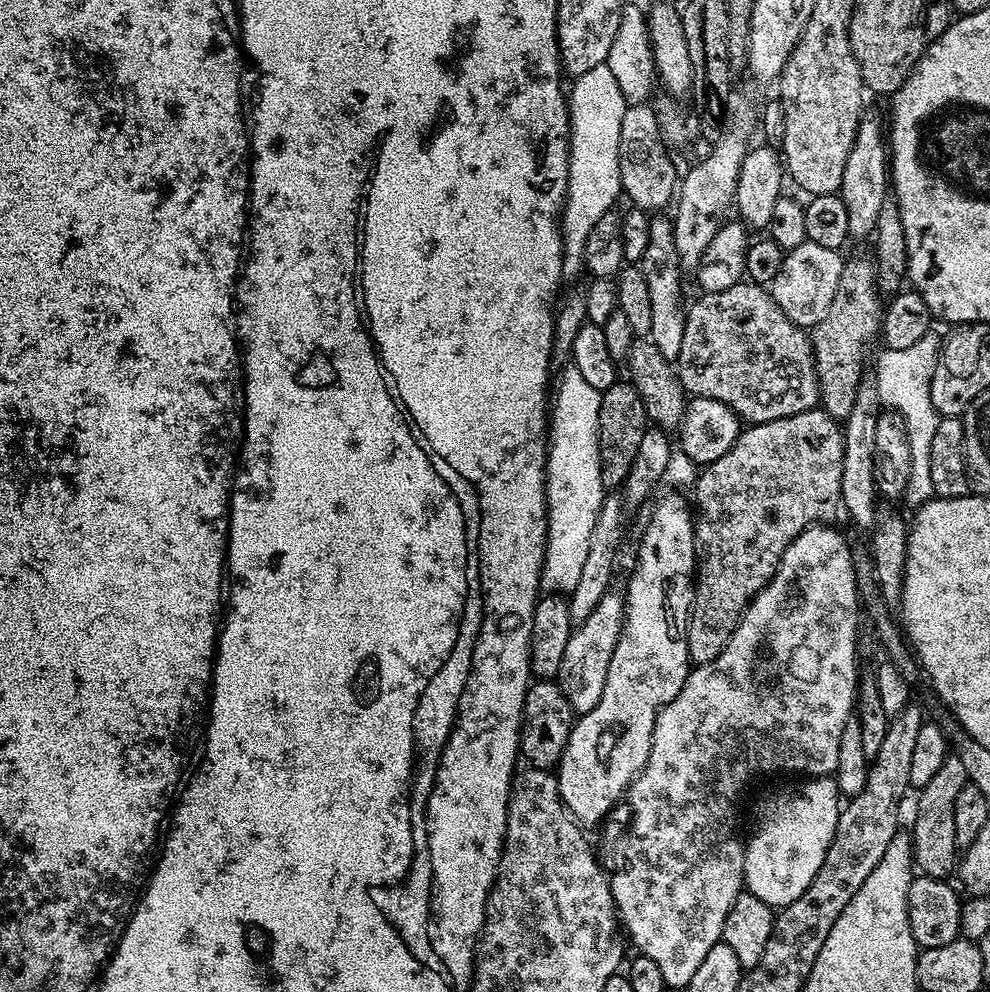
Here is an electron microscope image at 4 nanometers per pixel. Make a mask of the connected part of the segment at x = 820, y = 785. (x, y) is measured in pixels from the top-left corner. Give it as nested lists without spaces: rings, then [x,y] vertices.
[[[817,776],[797,784],[800,785],[793,792],[784,788],[761,806],[760,821],[752,837],[747,837],[744,850],[744,887],[774,910],[787,908],[790,902],[803,894],[810,882],[814,882],[814,874],[818,874],[818,866],[822,866],[822,858],[826,858],[826,850],[830,850],[830,842],[842,811],[842,795],[835,779]]]

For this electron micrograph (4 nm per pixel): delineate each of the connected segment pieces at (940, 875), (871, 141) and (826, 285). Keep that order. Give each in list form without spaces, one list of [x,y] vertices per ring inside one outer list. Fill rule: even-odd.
[[[950,754],[942,762],[938,774],[926,782],[926,786],[919,789],[916,800],[916,817],[912,820],[910,835],[912,837],[912,859],[915,867],[923,875],[933,876],[936,880],[948,880],[949,877],[957,871],[958,868],[958,849],[956,847],[956,835],[954,834],[954,802],[958,799],[958,793],[962,791],[962,786],[969,784],[969,778],[966,774],[966,766],[962,766],[962,758],[955,754]]]
[[[871,114],[860,118],[858,134],[854,134],[854,146],[850,146],[850,158],[846,158],[846,170],[842,170],[840,201],[846,206],[848,235],[854,241],[864,240],[873,235],[878,222],[878,210],[890,196],[890,158],[886,149],[886,128]]]
[[[803,240],[797,248],[787,249],[782,270],[778,270],[778,278],[774,278],[771,287],[792,288],[792,321],[800,328],[811,330],[816,323],[826,317],[830,302],[838,289],[838,278],[842,278],[845,257],[837,249],[818,246],[818,242]]]

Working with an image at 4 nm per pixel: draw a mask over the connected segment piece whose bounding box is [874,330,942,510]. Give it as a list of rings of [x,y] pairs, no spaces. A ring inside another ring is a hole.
[[[929,330],[914,346],[905,347],[903,350],[885,347],[877,358],[874,369],[881,405],[885,409],[899,412],[906,426],[912,465],[910,482],[906,482],[902,500],[903,503],[908,503],[909,509],[912,510],[933,499],[934,482],[930,482],[930,442],[934,442],[934,430],[938,430],[941,415],[930,398],[930,382],[936,369],[936,357],[940,354],[941,343],[941,337],[936,337],[935,331]]]

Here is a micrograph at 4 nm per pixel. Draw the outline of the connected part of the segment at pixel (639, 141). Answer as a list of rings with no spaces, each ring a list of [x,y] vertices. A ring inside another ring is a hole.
[[[647,103],[629,106],[622,118],[622,134],[618,134],[618,170],[623,195],[629,196],[637,209],[656,214],[673,203],[678,192],[678,175],[668,152],[671,151],[660,133],[655,107]]]

